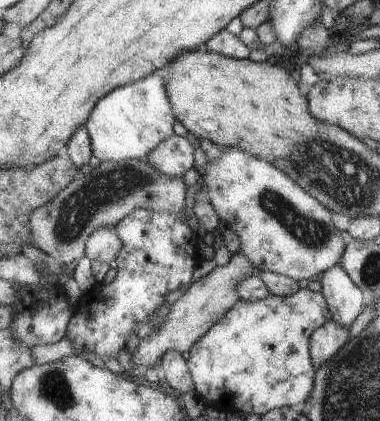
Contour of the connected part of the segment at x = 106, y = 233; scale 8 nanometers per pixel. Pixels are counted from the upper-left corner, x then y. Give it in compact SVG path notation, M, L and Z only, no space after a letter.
M102 226L88 236L85 255L92 261L110 263L121 247L122 240L117 236L115 226Z

